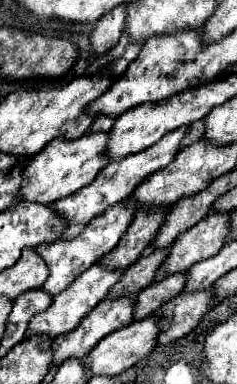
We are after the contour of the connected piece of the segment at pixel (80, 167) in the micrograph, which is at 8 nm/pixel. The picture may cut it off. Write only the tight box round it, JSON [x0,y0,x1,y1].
[18,132,108,204]

